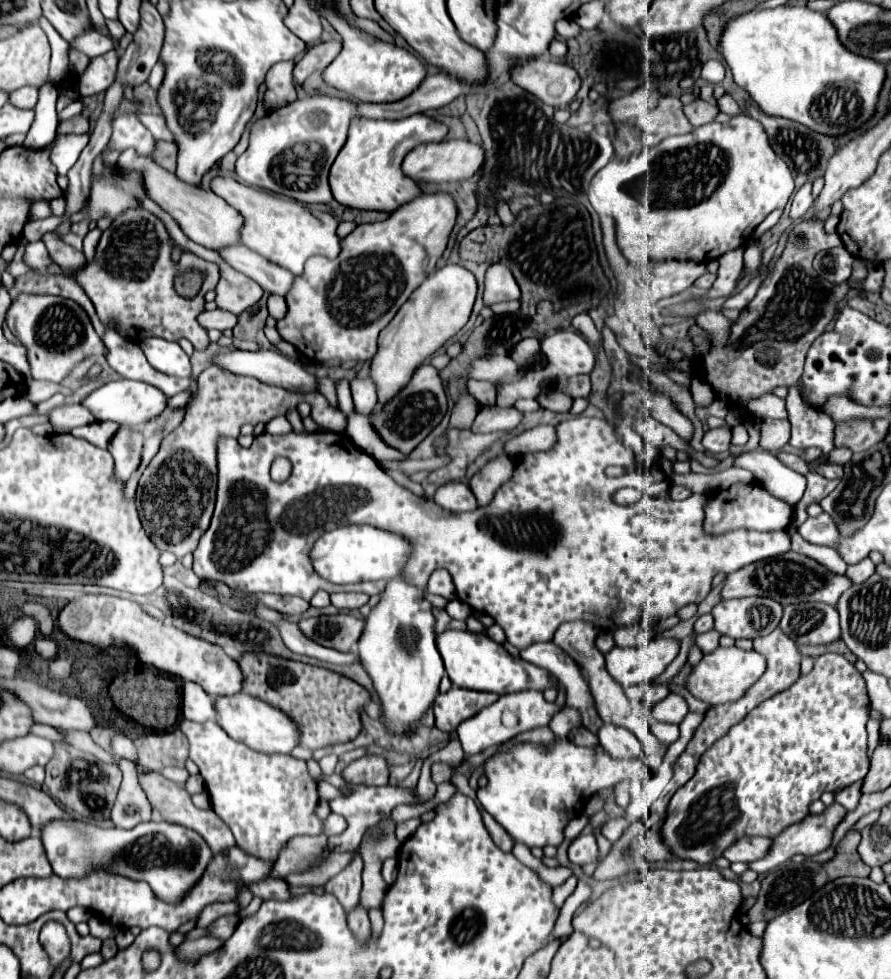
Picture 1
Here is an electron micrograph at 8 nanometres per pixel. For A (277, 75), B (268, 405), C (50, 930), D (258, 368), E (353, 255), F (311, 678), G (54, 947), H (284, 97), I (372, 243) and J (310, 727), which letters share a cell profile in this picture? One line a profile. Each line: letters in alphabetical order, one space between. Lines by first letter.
A H
B
C G
D
E I
F J

